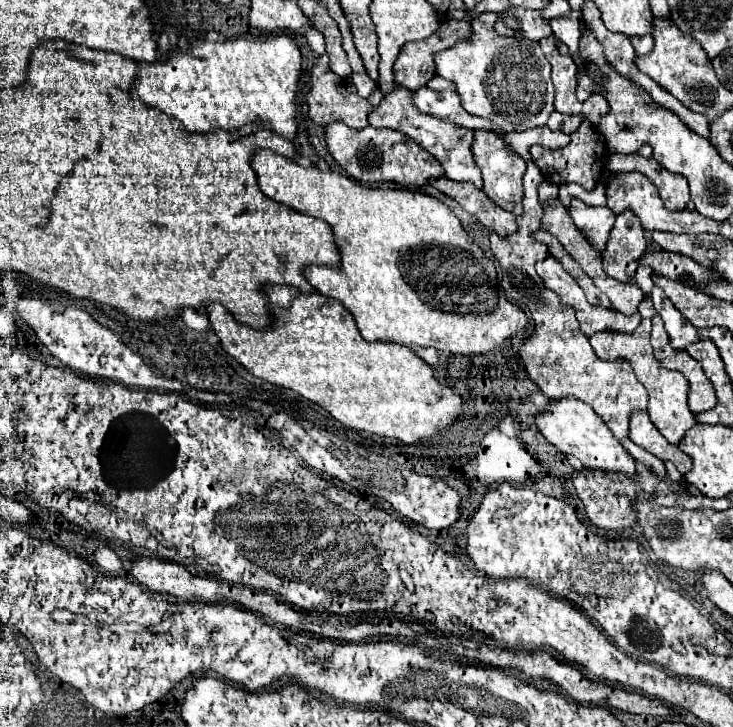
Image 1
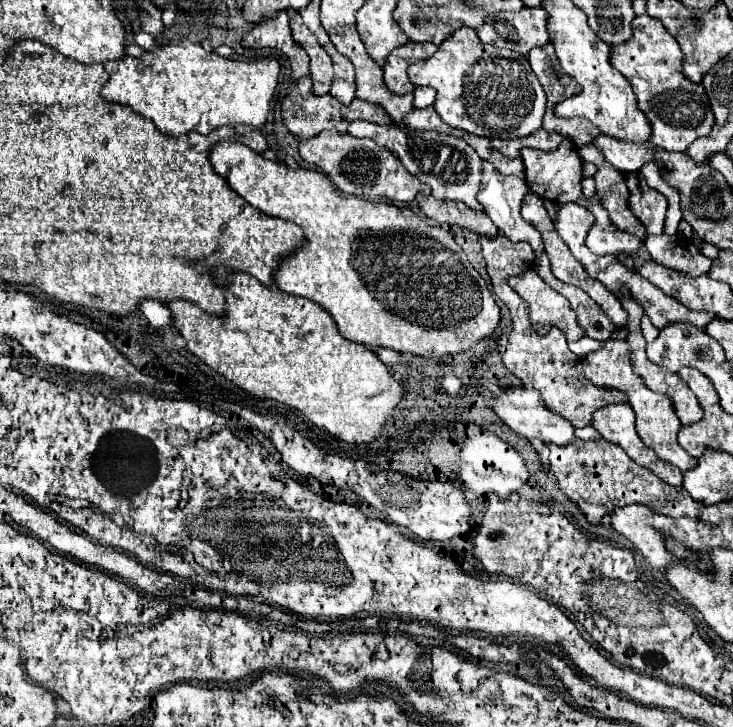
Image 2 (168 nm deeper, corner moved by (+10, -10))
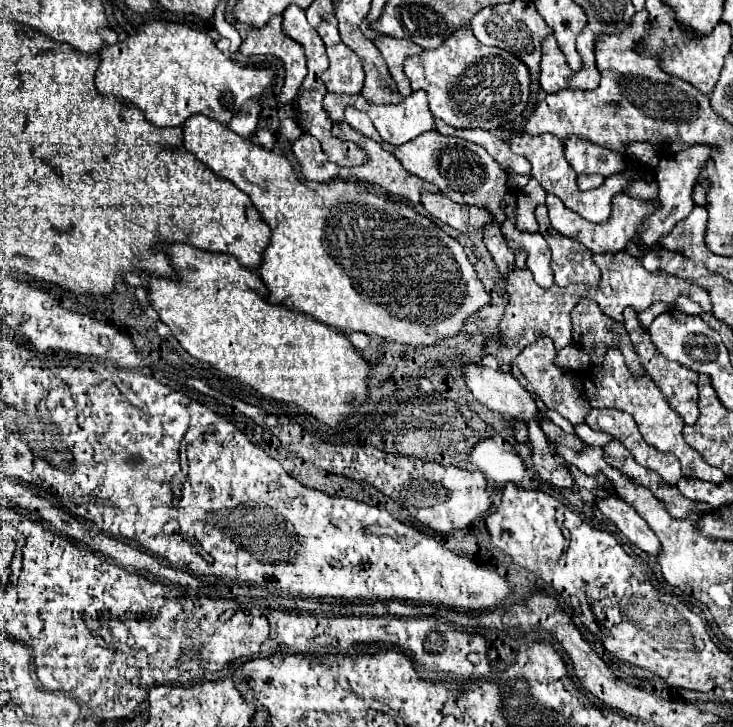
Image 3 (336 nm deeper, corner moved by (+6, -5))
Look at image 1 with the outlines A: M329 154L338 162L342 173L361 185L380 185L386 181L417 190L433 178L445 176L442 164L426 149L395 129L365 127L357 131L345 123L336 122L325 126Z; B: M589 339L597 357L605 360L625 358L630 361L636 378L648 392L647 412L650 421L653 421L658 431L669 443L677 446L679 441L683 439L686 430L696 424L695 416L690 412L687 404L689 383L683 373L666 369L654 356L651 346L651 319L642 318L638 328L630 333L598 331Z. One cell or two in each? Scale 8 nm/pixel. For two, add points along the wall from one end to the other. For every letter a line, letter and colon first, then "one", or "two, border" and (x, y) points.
A: one
B: one

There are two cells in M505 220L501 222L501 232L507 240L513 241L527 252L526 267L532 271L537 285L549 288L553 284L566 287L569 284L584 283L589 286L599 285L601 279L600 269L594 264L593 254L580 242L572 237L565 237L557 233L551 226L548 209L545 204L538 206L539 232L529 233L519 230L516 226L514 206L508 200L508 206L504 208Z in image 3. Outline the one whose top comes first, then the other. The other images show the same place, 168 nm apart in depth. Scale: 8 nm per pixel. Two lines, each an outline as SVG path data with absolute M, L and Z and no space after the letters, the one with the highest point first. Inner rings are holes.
M508 200L504 208L505 220L501 222L501 232L507 240L513 241L527 252L526 267L532 271L534 281L545 289L554 283L553 272L550 268L551 250L546 238L539 232L529 233L519 230L516 226L514 206Z
M545 204L538 206L538 224L539 231L546 238L546 243L551 250L549 264L554 283L560 287L577 283L599 285L601 273L591 260L592 252L576 239L565 237L552 228Z

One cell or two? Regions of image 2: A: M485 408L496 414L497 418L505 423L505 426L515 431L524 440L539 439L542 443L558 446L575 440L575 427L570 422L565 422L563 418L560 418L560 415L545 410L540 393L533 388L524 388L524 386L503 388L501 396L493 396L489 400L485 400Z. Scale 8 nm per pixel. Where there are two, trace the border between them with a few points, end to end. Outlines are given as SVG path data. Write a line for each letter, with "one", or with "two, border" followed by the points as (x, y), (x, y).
A: one

